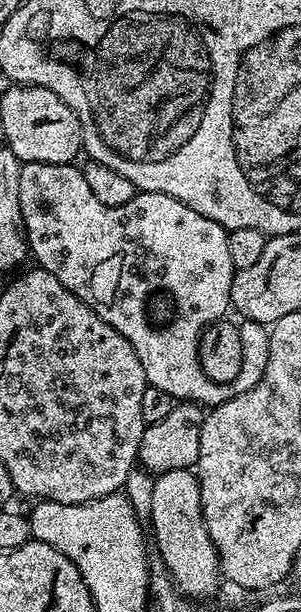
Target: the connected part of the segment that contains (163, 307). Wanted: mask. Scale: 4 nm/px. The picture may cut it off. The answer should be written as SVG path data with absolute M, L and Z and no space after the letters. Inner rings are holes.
M73 163L22 164L17 169L17 174L18 205L26 227L26 242L29 255L33 259L34 256L38 259L35 260L37 267L43 268L45 272L51 272L69 292L76 294L76 298L80 298L92 310L96 310L96 314L100 314L100 318L104 318L104 322L108 322L108 326L112 326L129 342L132 350L136 350L136 358L140 358L140 366L144 366L146 383L149 387L164 390L164 394L171 396L175 402L213 406L228 402L228 398L232 398L236 394L244 394L244 390L252 390L252 386L256 386L256 382L260 382L260 378L264 378L264 369L268 367L270 333L267 325L258 324L255 320L243 319L238 329L240 342L244 346L244 362L240 362L240 374L236 374L236 378L232 378L232 382L227 384L212 382L206 377L200 362L196 359L196 341L198 337L202 335L203 330L209 324L213 324L215 320L223 319L227 315L228 296L225 291L201 292L200 289L194 288L194 252L210 252L211 258L216 263L225 265L227 263L226 255L228 254L227 229L221 228L216 222L212 222L212 218L204 218L204 214L196 214L196 210L192 210L192 206L184 206L184 202L180 202L176 198L168 198L168 194L160 194L159 192L138 192L132 198L132 202L124 202L124 206L104 206L104 202L100 202L94 197L88 182L84 182L82 168L75 166Z

